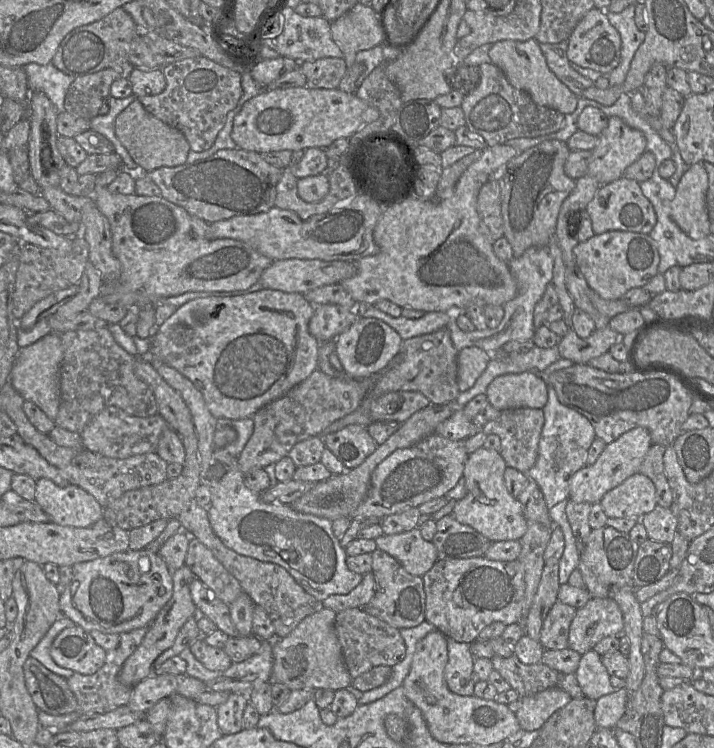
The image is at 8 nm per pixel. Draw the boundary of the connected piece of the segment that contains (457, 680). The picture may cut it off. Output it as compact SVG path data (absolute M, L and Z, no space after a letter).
M446 637L448 661L444 676L449 690L463 696L474 695L475 681L472 679L474 656L471 653L471 644L461 643L453 638Z

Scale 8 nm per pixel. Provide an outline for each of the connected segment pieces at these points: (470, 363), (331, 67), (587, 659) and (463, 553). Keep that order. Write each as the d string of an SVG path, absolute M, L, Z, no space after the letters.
M477 347L458 352L458 387L460 392L470 389L486 369L492 355Z
M321 58L299 63L299 69L306 76L306 88L337 89L347 72L343 58Z
M593 650L581 655L575 676L584 696L589 699L597 700L616 690L611 685L610 675L602 663L601 656Z
M451 515L437 520L436 526L432 543L436 547L437 558L441 560L481 557L493 543Z

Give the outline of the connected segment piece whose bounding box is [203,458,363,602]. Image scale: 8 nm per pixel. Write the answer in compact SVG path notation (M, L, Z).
M236 458L220 479L208 478L207 472L203 482L208 485L211 492L211 502L206 509L210 525L229 549L241 555L282 566L308 594L320 602L333 594L348 594L361 582L363 575L347 567L345 548L334 535L330 520L297 512L288 504L263 502L259 496L261 493L255 493L245 485L243 473L239 469Z

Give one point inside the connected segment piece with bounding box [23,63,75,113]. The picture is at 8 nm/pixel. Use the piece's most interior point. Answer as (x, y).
(48, 79)

